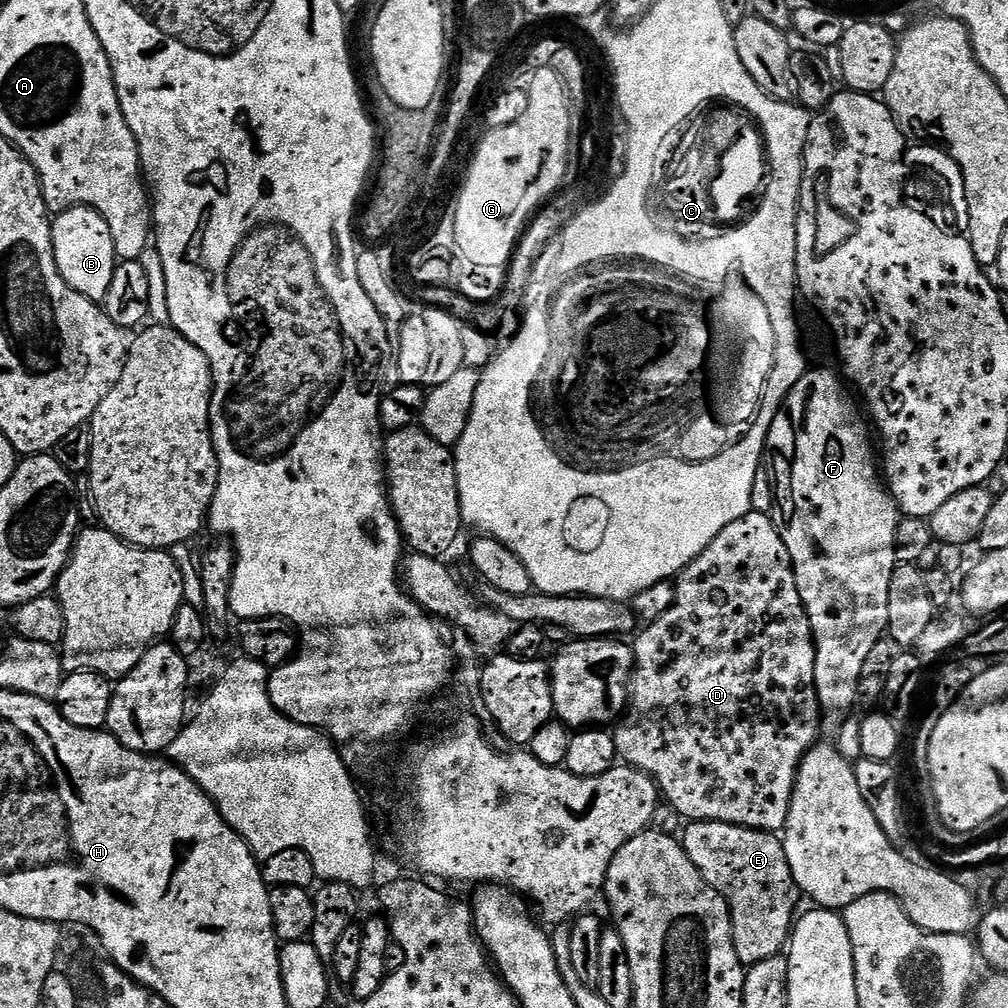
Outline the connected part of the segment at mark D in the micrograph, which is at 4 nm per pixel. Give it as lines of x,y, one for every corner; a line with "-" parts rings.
751,511
730,522
730,526
723,528
714,542
710,542
710,546
706,546
706,550
702,550
702,554
694,558
694,562
680,571
679,576
675,577
674,585
676,593
673,604
657,620
647,621
635,637
636,666
632,670
630,681
630,703
614,728
616,755
627,767
637,768
639,772
651,776
666,804
678,815
685,816
685,821
717,820
723,824
736,824
739,828
783,833
784,823
790,814
796,771
800,768
802,758
817,743
819,736
816,735
821,735
822,713
814,682
816,639
812,637
805,593
792,569
790,550
786,550
786,542
782,542
777,521
771,515

